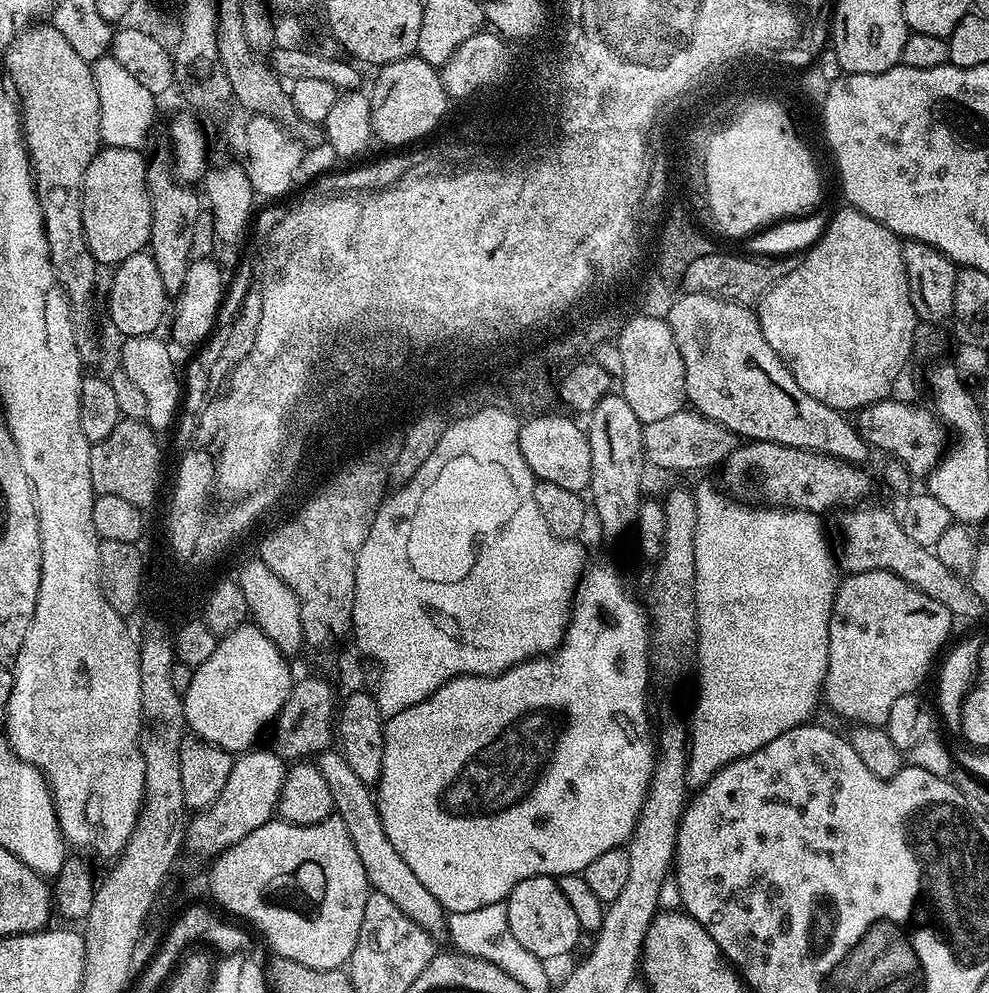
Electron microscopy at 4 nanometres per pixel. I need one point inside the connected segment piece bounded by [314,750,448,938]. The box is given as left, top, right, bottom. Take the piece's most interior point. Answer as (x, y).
(352, 800)

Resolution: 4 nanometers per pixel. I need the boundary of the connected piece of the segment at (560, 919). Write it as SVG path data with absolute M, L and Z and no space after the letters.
M535 876L526 878L526 882L518 882L507 898L508 921L510 930L530 954L539 956L545 962L551 962L555 956L564 956L576 948L576 943L582 939L578 926L578 914L570 902L562 895L559 883L551 876Z

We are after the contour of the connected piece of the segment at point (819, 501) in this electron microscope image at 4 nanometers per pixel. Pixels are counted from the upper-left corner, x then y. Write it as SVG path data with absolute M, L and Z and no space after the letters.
M765 440L741 443L722 465L723 487L735 499L759 502L774 508L801 508L817 514L824 514L827 508L840 510L867 501L864 499L872 488L872 480L864 470L863 467L847 464L845 460L821 452L782 446Z

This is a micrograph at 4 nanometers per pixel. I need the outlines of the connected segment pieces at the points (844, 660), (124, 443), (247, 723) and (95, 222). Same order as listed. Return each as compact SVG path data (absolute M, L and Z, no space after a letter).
M872 570L870 572L854 572L845 575L836 585L836 597L832 603L832 613L830 614L830 626L828 627L828 673L824 675L824 687L822 689L823 699L828 700L828 704L844 720L853 720L851 723L856 726L867 726L879 728L887 725L890 718L890 710L898 698L907 692L916 692L919 684L928 676L928 671L932 668L932 659L936 655L941 655L940 647L948 640L948 635L952 632L954 624L953 616L942 606L942 602L934 602L926 594L922 594L914 586L910 586L902 578L898 578L893 572L883 572Z
M121 418L114 431L106 434L90 450L90 482L96 496L115 494L134 506L147 509L160 488L160 444L157 433L142 420Z
M245 622L228 636L219 637L214 654L196 667L190 688L182 696L187 731L233 754L249 751L290 694L294 675L287 663L284 653L255 623Z
M101 147L100 153L86 166L86 178L82 190L82 226L90 254L94 254L97 265L121 264L130 254L138 254L149 247L152 235L152 200L148 197L148 165L143 151L134 148Z

